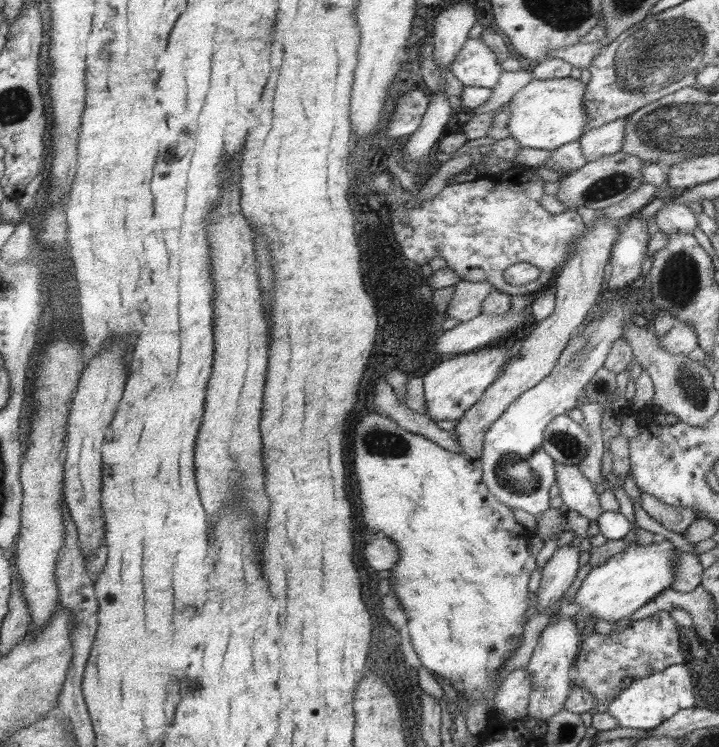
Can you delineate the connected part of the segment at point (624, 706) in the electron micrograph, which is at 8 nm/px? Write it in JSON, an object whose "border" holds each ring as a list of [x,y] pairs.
{"border":[[[686,663],[674,664],[646,678],[634,681],[628,689],[624,689],[607,705],[608,714],[618,721],[622,728],[640,728],[650,730],[674,716],[685,708],[694,708],[694,692],[692,692],[692,674]]]}

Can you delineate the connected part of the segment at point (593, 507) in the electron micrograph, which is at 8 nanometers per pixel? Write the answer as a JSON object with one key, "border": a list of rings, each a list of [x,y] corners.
{"border":[[[558,464],[557,483],[562,502],[569,510],[576,510],[590,520],[597,518],[604,512],[600,507],[596,485],[580,471],[579,466]]]}

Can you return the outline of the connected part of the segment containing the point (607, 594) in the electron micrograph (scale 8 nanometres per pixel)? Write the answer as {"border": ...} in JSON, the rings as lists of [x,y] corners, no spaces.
{"border":[[[657,538],[644,547],[636,541],[631,542],[625,552],[611,556],[602,566],[591,569],[581,581],[578,594],[574,596],[574,604],[584,612],[590,612],[598,621],[616,622],[630,617],[642,606],[657,598],[673,581],[673,554],[675,547],[669,539]]]}

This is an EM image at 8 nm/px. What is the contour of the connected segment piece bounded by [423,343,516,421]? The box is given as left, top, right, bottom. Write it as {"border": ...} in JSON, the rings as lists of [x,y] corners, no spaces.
{"border":[[[510,343],[492,344],[480,351],[444,360],[441,364],[433,367],[423,378],[424,398],[427,402],[426,415],[433,421],[457,421],[464,416],[466,410],[476,404],[486,390],[504,374],[506,366],[510,366],[510,360],[514,358],[515,349],[516,346]]]}

